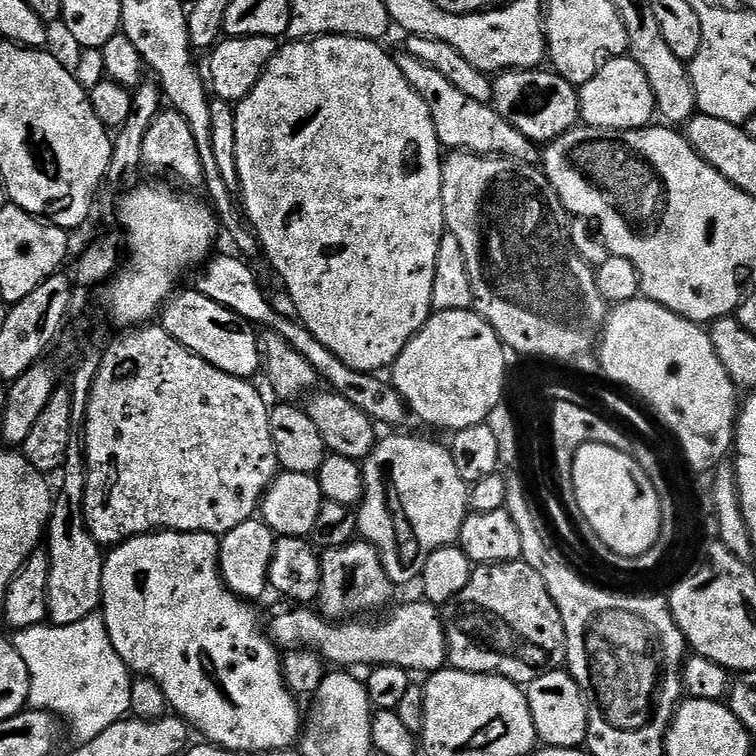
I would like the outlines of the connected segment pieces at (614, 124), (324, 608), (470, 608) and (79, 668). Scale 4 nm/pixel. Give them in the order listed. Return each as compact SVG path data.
M627 54L613 56L590 78L590 82L579 85L580 119L587 127L605 128L611 132L629 132L635 128L647 128L657 115L654 90L642 72L641 66Z
M367 542L345 544L343 548L326 548L320 552L320 598L318 608L329 621L344 622L356 618L359 612L372 612L392 596L392 579L384 573L376 549Z
M523 559L505 564L482 564L472 569L466 590L458 594L449 604L443 605L442 619L448 643L447 663L460 672L473 672L487 676L501 676L515 684L527 686L547 672L563 669L566 664L566 630L562 626L562 614L546 590L538 570L534 570Z
M93 614L82 618L82 622L70 622L70 626L26 627L15 633L12 641L26 663L30 678L29 707L50 712L67 727L69 724L77 741L98 738L106 726L114 726L114 722L131 713L130 690L134 676L126 662L118 658L103 615Z

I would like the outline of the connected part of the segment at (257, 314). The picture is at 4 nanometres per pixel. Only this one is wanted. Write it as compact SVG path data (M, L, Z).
M213 255L199 269L198 275L200 277L194 284L195 291L201 292L206 298L210 298L210 302L218 302L218 306L226 306L226 310L230 310L249 325L261 324L259 326L261 329L282 334L282 338L286 338L286 342L290 342L290 346L294 346L294 350L298 350L298 354L302 354L302 358L306 358L306 362L310 362L310 366L314 366L317 377L323 383L325 380L328 383L325 385L331 391L342 394L342 398L350 398L350 402L354 402L354 406L358 406L358 410L366 413L377 425L396 424L403 416L406 416L405 405L391 383L384 381L383 384L379 375L359 372L350 366L346 366L346 362L342 362L333 352L326 350L326 346L322 346L322 342L318 342L314 338L314 334L310 334L310 330L305 328L303 324L295 319L292 319L293 321L287 320L268 301L267 294L260 289L260 280L256 277L256 272L248 265L251 263L239 255L231 255Z

